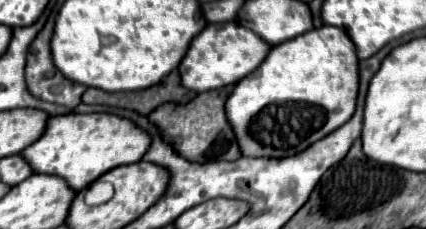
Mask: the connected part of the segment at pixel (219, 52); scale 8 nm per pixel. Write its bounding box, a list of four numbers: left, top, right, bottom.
[179,22,269,92]

